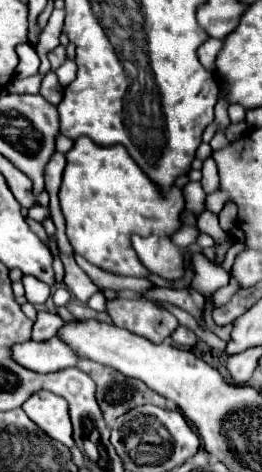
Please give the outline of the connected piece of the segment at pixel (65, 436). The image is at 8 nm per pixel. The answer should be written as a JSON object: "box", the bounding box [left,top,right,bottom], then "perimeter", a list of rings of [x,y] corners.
{"box":[25,392,75,446],"perimeter":[[[35,392],[25,404],[25,414],[51,438],[59,440],[65,446],[75,446],[75,440],[71,436],[71,420],[67,412],[67,402],[53,392]]]}

